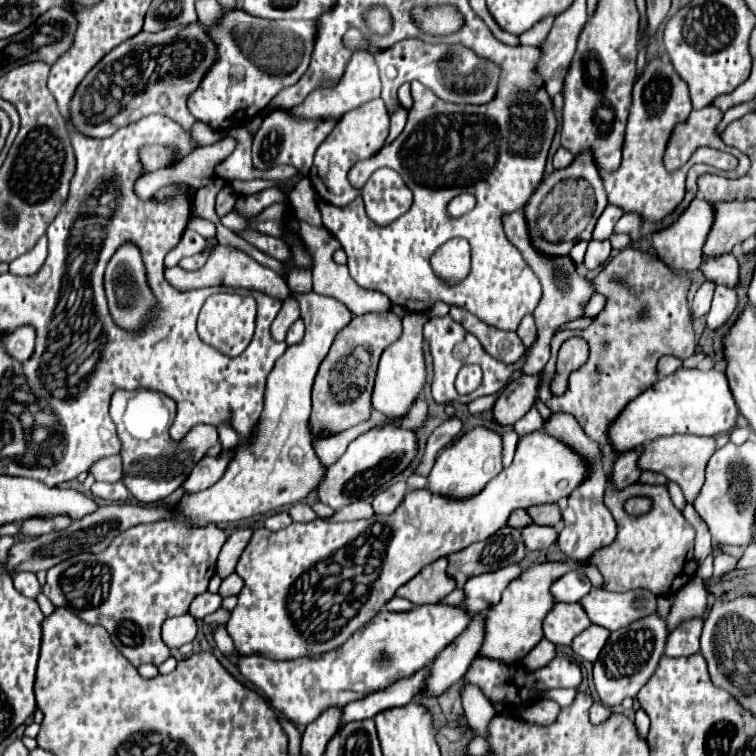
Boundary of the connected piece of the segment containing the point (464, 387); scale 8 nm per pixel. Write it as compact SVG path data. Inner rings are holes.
M466 365L460 369L456 377L456 391L458 393L472 393L482 383L482 371L478 365Z

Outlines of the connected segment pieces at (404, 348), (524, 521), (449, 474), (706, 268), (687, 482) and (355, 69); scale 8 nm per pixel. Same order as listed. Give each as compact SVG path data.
M407 312L402 319L402 335L384 349L372 393L372 407L388 417L402 417L410 411L426 385L426 361L424 361L423 326L428 320L427 313Z
M526 509L514 511L514 513L510 515L510 519L508 519L508 525L510 525L510 527L518 527L518 529L522 529L522 527L526 527L526 525L530 525L530 523L532 523L532 521L530 521L530 515L528 515Z
M474 427L460 435L450 447L446 447L430 475L428 475L428 489L440 495L464 499L476 495L492 477L502 471L502 435L490 427Z
M732 253L722 255L718 259L708 259L702 265L702 273L706 279L722 283L730 289L736 289L740 285L740 265Z
M670 435L662 439L654 439L654 443L646 443L644 453L638 461L638 465L646 471L658 471L666 475L668 479L676 481L682 491L686 501L694 503L694 497L698 495L702 483L704 483L704 469L712 453L716 451L716 439L714 437L698 437L698 435Z
M370 53L352 55L352 59L346 65L342 81L334 89L324 91L322 95L324 97L316 97L316 91L312 91L304 99L304 103L298 105L298 107L292 107L290 113L296 115L296 117L304 117L304 119L328 119L328 117L340 119L344 113L360 107L362 103L368 103L368 101L380 97L380 77L378 77L378 69L376 69L376 63L370 57Z

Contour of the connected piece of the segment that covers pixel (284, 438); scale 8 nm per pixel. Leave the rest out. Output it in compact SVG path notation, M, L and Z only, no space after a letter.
M314 291L292 293L300 303L306 335L298 345L286 349L286 353L274 365L266 381L264 411L252 439L236 449L224 477L210 489L196 495L184 495L176 505L176 513L192 517L196 523L226 523L254 517L274 511L282 505L294 505L316 489L326 469L320 465L308 429L310 417L310 391L320 363L328 355L332 341L352 321L352 311L338 303L338 299L322 297Z

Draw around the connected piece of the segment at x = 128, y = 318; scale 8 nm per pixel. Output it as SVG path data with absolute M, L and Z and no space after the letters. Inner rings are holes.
M124 243L110 259L108 267L106 267L106 275L104 275L104 289L106 289L106 297L108 297L108 305L110 305L110 315L114 319L114 323L118 323L118 327L126 329L126 331L142 331L142 327L146 327L150 313L156 309L156 299L154 293L150 291L148 279L146 279L146 269L142 263L142 253L138 251L138 245L134 243Z

